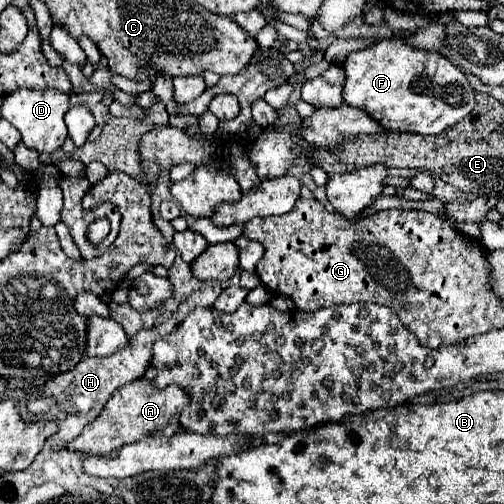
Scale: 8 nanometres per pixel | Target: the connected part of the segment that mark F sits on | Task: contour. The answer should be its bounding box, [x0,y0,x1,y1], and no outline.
[342,37,476,135]

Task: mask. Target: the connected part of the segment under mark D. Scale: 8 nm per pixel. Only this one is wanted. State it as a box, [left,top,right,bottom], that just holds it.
[2,89,70,153]

